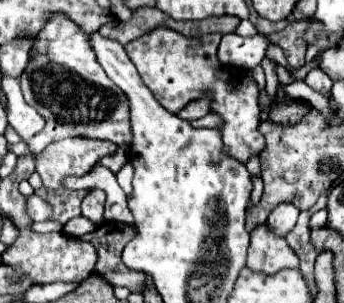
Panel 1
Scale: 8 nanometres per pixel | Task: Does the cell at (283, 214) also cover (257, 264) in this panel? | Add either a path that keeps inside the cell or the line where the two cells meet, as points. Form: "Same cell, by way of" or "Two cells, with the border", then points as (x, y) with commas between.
Two cells, with the border (267, 222), (268, 227), (273, 232), (276, 232), (277, 236), (285, 236)

